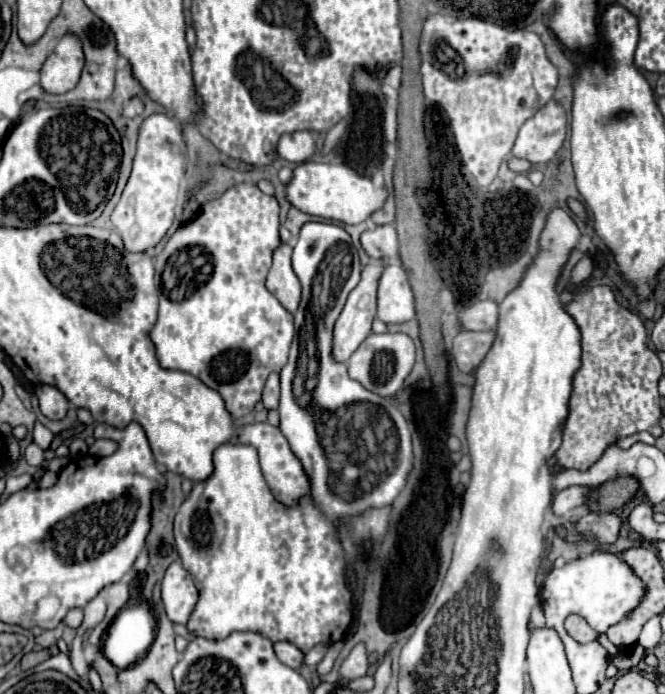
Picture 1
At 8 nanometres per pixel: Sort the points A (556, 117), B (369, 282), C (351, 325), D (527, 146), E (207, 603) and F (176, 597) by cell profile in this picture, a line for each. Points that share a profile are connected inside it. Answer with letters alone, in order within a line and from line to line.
A D
B C
E
F

